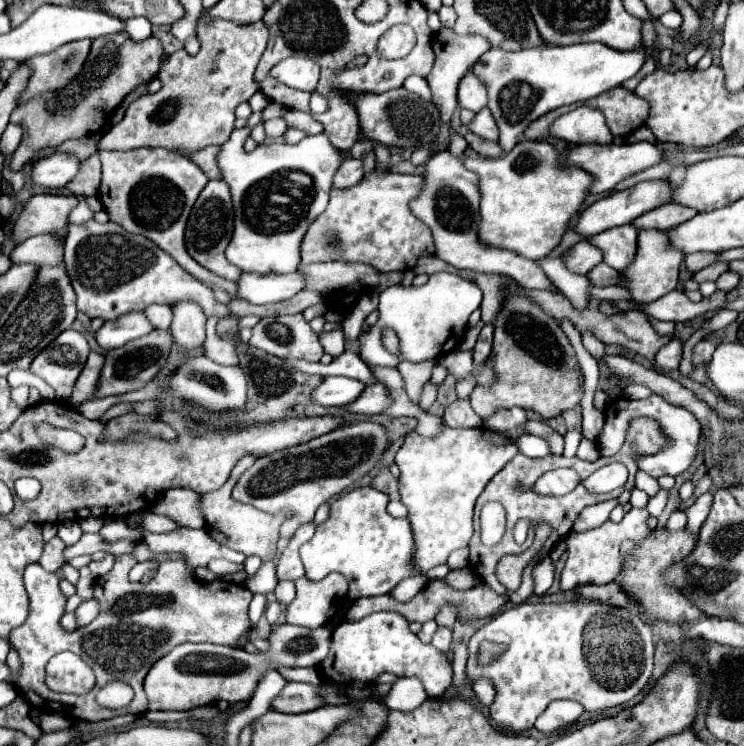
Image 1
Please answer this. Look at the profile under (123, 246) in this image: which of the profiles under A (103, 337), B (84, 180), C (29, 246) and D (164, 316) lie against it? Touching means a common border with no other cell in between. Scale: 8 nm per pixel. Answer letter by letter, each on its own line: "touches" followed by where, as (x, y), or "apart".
A: touches (123, 314)
B: apart
C: touches (63, 249)
D: touches (157, 303)

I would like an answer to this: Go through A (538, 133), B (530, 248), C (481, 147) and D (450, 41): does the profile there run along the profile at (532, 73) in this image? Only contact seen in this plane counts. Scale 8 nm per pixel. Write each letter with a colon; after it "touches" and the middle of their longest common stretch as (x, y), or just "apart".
A: touches (537, 118)
B: touches (512, 147)
C: touches (501, 147)
D: touches (480, 57)

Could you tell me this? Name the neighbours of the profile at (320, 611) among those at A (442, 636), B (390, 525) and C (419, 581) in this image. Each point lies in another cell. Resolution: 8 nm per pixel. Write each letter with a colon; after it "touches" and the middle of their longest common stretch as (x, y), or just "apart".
A: apart
B: touches (330, 573)
C: apart

